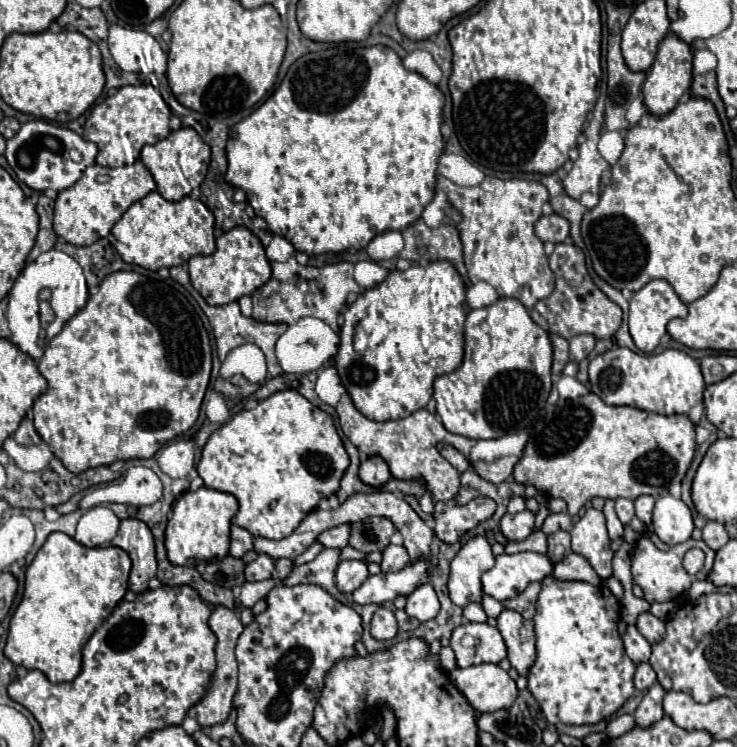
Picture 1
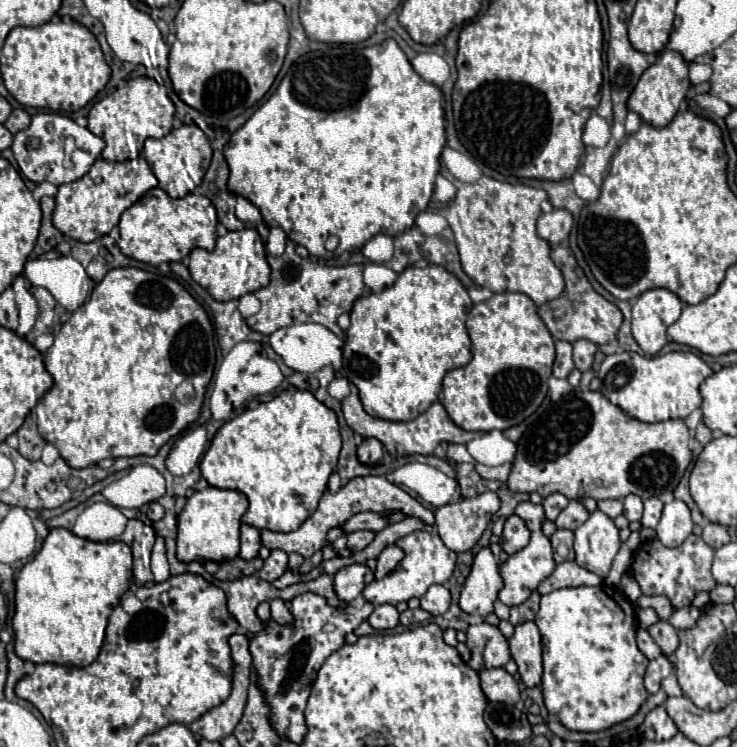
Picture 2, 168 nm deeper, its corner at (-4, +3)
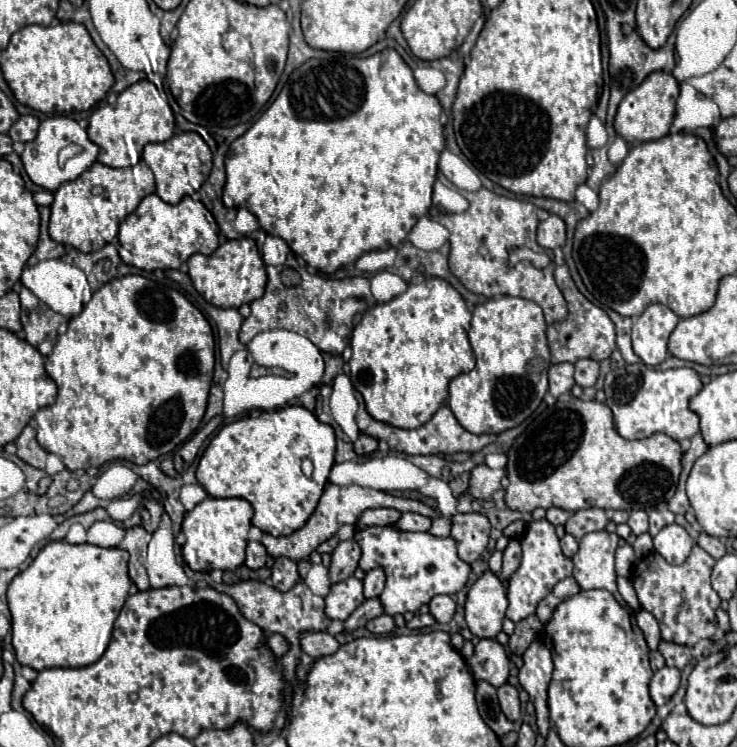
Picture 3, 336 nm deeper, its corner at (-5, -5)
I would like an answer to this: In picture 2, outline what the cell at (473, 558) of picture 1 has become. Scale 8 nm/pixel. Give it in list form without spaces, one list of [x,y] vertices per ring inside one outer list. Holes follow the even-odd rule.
[[[482,547],[476,553],[474,563],[470,567],[470,575],[466,577],[466,581],[462,585],[462,591],[460,591],[460,607],[462,607],[462,611],[466,611],[470,615],[486,617],[492,611],[492,603],[496,601],[500,587],[502,587],[502,579],[498,575],[498,559],[492,555],[490,547]]]

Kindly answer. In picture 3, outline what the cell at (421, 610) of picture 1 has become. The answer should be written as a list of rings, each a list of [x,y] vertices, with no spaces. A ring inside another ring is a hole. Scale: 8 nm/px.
[[[437,595],[429,603],[429,611],[439,623],[449,623],[455,615],[455,601],[449,595]]]

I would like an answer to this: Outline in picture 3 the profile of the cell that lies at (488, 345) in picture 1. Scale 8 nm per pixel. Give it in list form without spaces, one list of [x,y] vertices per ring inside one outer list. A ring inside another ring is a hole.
[[[501,295],[475,307],[469,343],[477,365],[449,383],[449,407],[471,433],[503,433],[523,423],[547,393],[549,347],[543,309],[523,297]]]

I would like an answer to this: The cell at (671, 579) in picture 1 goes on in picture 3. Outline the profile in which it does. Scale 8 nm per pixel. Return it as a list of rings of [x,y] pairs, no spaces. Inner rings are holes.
[[[693,545],[689,559],[681,565],[669,565],[661,559],[659,553],[649,553],[639,559],[633,567],[631,581],[637,593],[637,599],[645,611],[649,611],[661,629],[661,639],[667,643],[681,643],[693,647],[701,639],[711,639],[717,633],[717,617],[719,595],[715,595],[709,577],[713,571],[715,559],[705,553],[699,545]]]

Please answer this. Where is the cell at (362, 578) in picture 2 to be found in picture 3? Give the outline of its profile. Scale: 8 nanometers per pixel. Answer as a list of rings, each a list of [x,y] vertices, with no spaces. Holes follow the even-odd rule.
[[[349,577],[331,587],[331,593],[325,597],[325,615],[345,621],[363,601],[363,583],[357,577]]]

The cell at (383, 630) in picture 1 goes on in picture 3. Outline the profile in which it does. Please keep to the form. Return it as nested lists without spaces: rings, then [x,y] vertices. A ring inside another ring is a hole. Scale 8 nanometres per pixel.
[[[389,615],[375,617],[375,619],[371,619],[371,621],[367,623],[367,629],[369,629],[371,633],[375,633],[375,635],[387,635],[387,633],[393,631],[393,627],[395,627],[395,623],[393,623],[393,617],[389,617]]]

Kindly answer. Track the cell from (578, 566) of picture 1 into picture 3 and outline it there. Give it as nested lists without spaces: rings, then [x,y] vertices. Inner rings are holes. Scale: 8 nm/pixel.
[[[567,577],[567,579],[563,579],[563,581],[559,581],[557,585],[555,585],[555,589],[539,603],[539,607],[537,607],[537,617],[543,621],[543,623],[547,623],[547,619],[551,619],[551,611],[555,611],[555,607],[559,605],[559,603],[563,603],[565,599],[569,599],[571,595],[577,595],[581,589],[579,589],[579,585],[575,583],[575,579],[573,577]]]

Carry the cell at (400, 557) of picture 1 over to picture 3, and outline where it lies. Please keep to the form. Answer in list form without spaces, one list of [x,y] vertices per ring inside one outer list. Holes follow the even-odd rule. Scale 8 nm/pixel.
[[[377,567],[377,569],[367,571],[367,575],[363,579],[363,585],[365,585],[365,597],[367,599],[379,597],[383,587],[385,587],[385,573],[383,573],[383,569]]]

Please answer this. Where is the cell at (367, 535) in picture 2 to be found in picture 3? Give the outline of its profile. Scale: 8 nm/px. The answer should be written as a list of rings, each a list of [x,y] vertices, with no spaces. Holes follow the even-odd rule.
[[[353,539],[341,541],[335,547],[333,557],[331,557],[331,565],[329,565],[331,583],[339,583],[339,581],[351,577],[353,571],[357,569],[359,557],[361,557],[361,549],[359,549],[359,545]]]

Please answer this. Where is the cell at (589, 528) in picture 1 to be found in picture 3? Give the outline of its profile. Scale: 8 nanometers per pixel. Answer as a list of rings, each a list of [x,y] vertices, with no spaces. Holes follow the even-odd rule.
[[[595,531],[579,541],[579,551],[573,555],[573,579],[581,589],[607,589],[623,605],[617,593],[615,549],[617,535],[607,531]]]

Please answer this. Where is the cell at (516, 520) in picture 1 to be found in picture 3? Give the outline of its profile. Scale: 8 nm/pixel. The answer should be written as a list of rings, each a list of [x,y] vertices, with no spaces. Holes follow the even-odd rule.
[[[511,539],[511,543],[507,545],[507,549],[503,551],[503,569],[499,573],[499,579],[501,581],[509,579],[517,571],[519,561],[521,561],[521,545],[519,545],[517,539]]]

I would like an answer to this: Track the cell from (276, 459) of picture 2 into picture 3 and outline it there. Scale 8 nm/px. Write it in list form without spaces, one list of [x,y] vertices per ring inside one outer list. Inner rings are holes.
[[[293,405],[223,425],[199,459],[197,481],[211,497],[247,499],[255,509],[253,525],[279,537],[291,535],[307,523],[333,463],[333,427],[319,423],[305,407]]]

